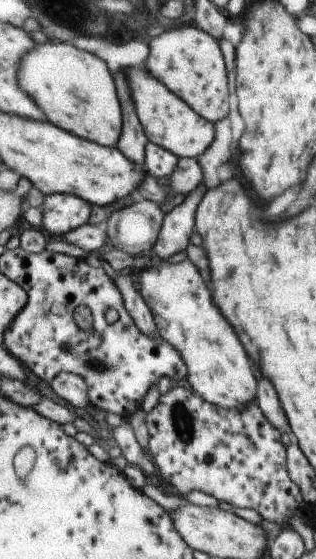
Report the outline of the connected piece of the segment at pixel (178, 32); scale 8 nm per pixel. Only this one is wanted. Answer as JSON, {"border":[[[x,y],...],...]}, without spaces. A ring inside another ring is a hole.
{"border":[[[188,24],[165,29],[165,33],[155,36],[149,41],[149,57],[143,63],[145,71],[153,75],[163,87],[167,87],[173,95],[176,95],[183,103],[186,103],[193,111],[197,112],[205,121],[215,123],[221,117],[227,116],[227,78],[219,45],[211,39],[211,35],[205,35],[202,29]]]}

